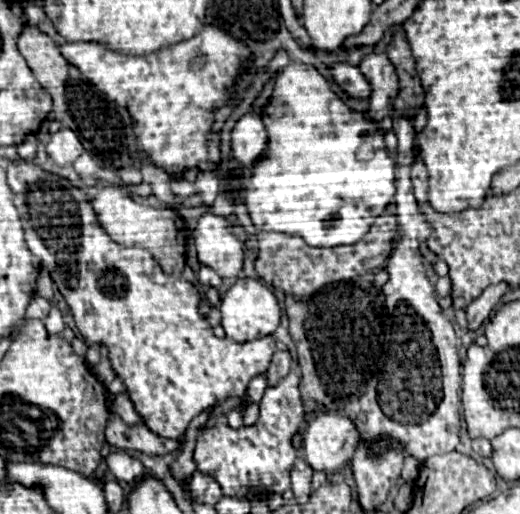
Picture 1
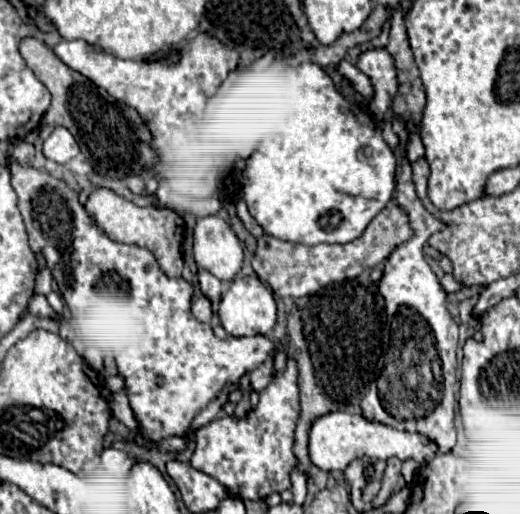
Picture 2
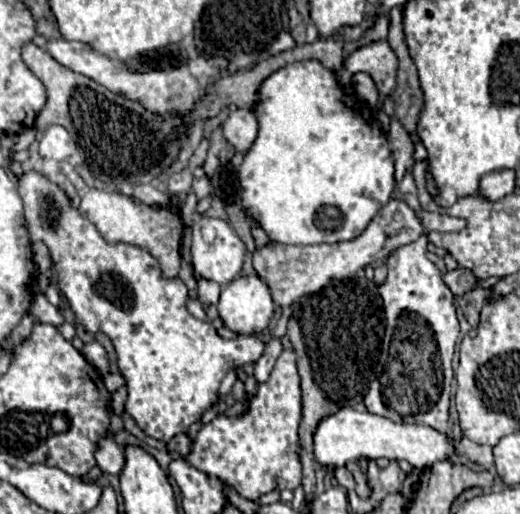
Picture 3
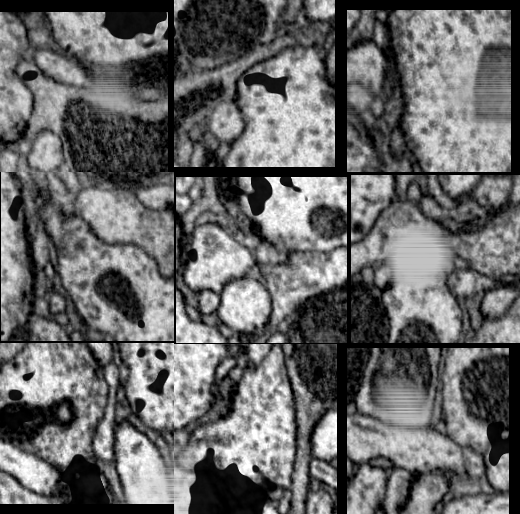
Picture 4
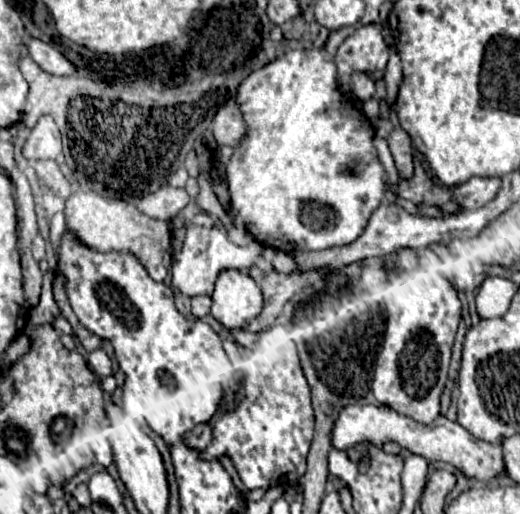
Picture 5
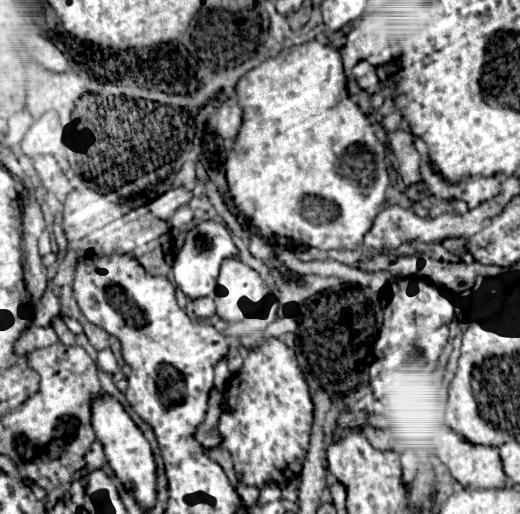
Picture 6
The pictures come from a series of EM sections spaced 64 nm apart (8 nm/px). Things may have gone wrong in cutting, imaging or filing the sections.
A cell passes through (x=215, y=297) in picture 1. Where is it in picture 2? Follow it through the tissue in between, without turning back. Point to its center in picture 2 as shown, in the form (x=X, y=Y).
(x=202, y=308)

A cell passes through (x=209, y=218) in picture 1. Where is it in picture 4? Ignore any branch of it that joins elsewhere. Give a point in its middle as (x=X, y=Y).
(x=216, y=257)

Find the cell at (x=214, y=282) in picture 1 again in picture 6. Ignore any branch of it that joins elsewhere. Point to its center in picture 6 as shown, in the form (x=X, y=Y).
(x=204, y=307)

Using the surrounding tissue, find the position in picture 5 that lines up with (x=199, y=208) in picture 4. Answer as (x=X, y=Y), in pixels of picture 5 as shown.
(x=192, y=206)

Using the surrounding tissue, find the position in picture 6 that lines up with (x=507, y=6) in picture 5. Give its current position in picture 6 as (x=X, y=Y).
(x=512, y=3)

